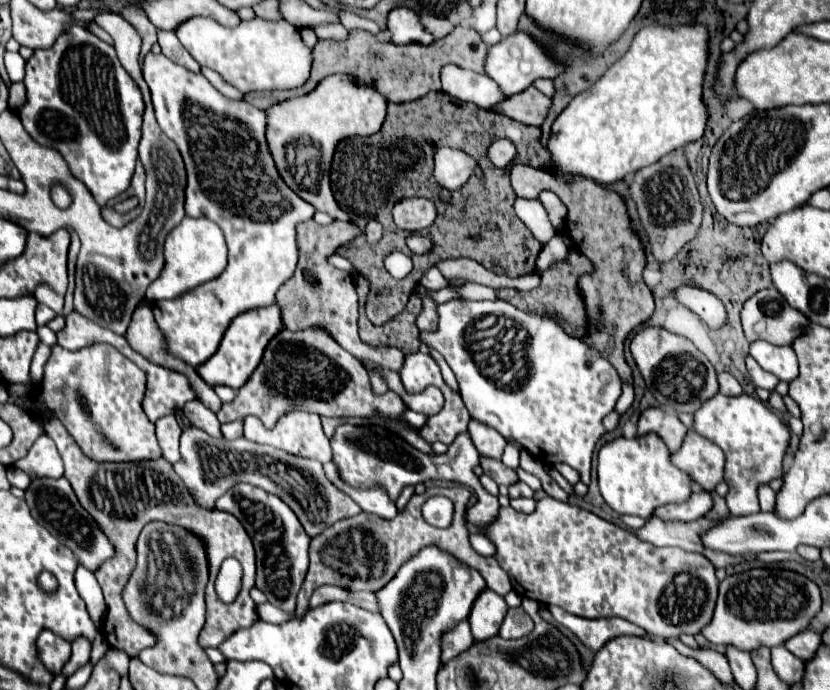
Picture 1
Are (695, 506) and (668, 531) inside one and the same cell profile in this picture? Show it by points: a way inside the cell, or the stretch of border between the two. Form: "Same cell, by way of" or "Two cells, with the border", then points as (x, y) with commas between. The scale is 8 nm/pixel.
Two cells, with the border (656, 513), (658, 515), (658, 519), (661, 519), (665, 522), (677, 521), (678, 523), (689, 523), (694, 522), (699, 518), (705, 517)

